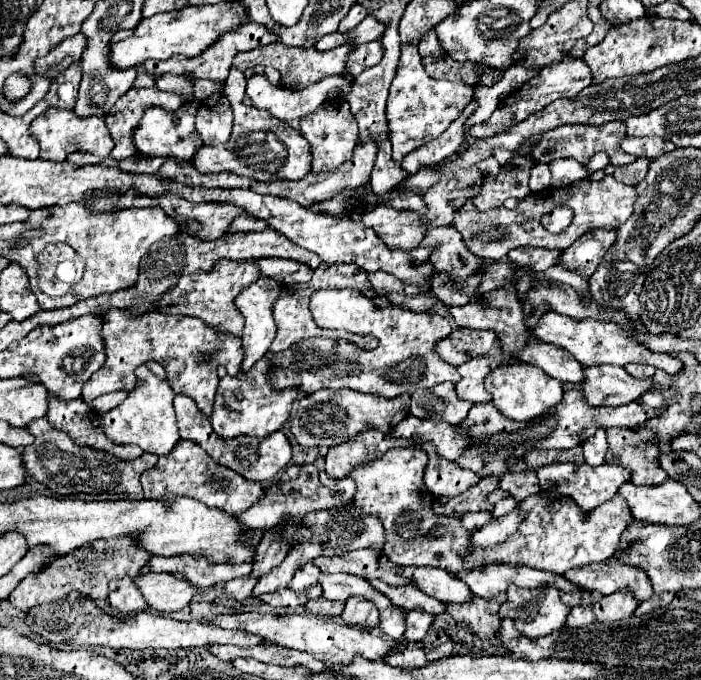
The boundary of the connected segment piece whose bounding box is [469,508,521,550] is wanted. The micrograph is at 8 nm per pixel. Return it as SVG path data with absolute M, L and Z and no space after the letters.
M517 508L501 518L495 518L493 522L489 522L485 528L477 530L471 534L471 540L469 540L469 548L487 548L487 546L497 546L501 542L505 542L515 530L517 530L517 524L519 524L519 512Z

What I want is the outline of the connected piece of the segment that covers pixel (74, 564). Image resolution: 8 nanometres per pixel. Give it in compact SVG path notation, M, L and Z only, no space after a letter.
M121 536L105 542L99 540L95 544L87 544L79 548L77 552L71 552L69 556L55 558L53 564L49 564L49 568L43 568L41 572L33 572L33 576L25 576L25 580L21 580L17 588L11 592L9 602L11 606L29 612L33 606L65 598L71 590L77 590L81 596L89 596L91 600L105 600L107 584L113 578L137 576L139 572L145 570L149 558L151 554L145 552L143 548L137 548L135 542L129 540L129 536Z

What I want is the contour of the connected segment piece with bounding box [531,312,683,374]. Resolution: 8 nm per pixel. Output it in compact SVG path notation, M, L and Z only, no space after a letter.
M545 312L537 326L531 330L533 336L541 342L555 344L559 348L565 348L571 352L581 364L585 366L601 366L601 364L613 364L613 366L625 366L629 362L639 362L639 364L651 364L655 368L661 368L669 374L675 374L681 370L681 362L671 356L671 354L661 354L661 352L651 352L645 346L633 342L627 338L623 328L613 322L599 322L599 320L573 320L569 316L561 316L557 312Z

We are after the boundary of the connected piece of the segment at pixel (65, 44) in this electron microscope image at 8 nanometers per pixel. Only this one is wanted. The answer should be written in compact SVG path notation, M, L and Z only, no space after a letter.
M83 32L71 36L69 40L63 40L61 44L57 44L57 48L53 48L53 52L35 60L35 74L43 78L55 78L71 62L77 62L81 58L85 46L87 46L87 38Z

